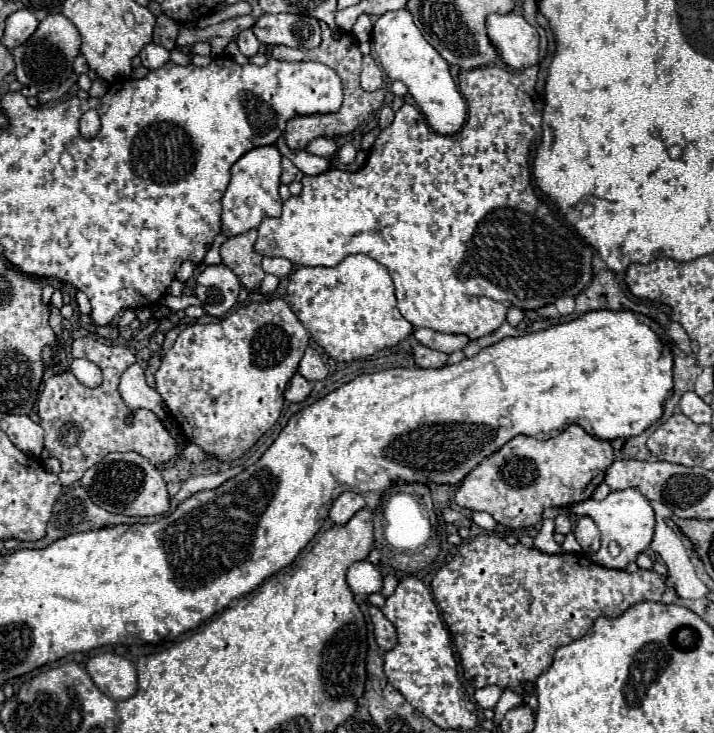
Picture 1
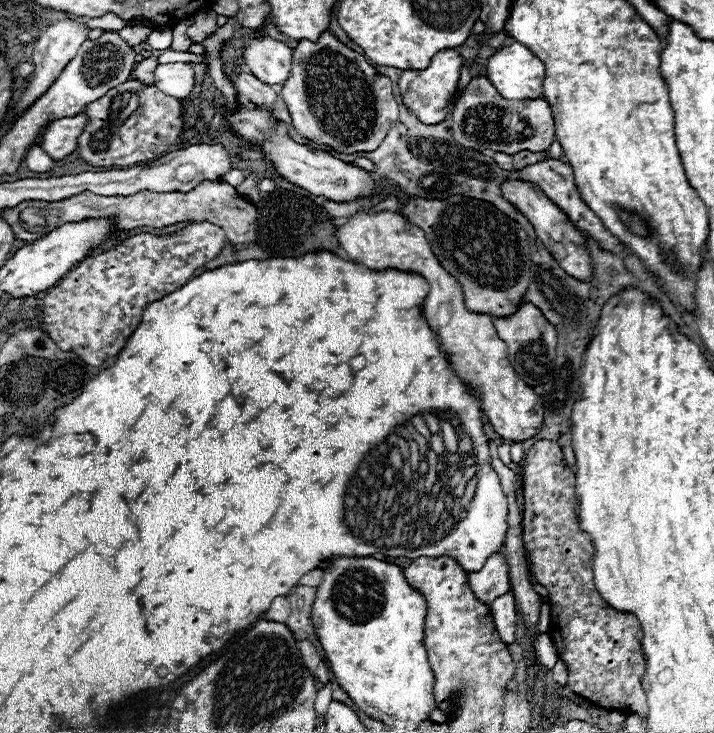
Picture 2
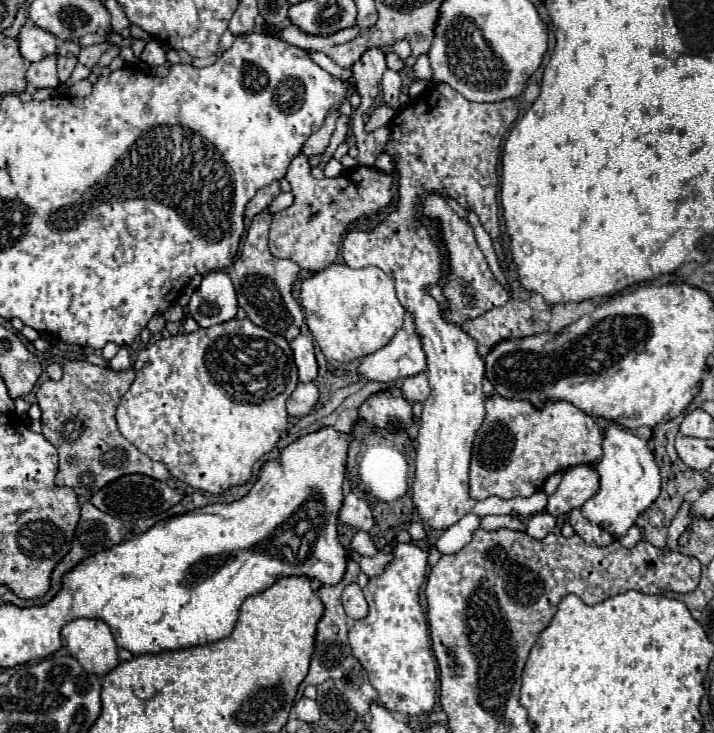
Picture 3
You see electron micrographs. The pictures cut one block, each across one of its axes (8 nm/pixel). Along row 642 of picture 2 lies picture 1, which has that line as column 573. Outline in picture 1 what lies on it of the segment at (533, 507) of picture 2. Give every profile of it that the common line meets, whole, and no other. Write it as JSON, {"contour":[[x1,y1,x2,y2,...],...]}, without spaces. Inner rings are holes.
{"contour":[[484,534,464,542,456,556,436,572,432,594,462,658,464,676,474,688,496,684,500,688,510,686,514,692,524,694,530,690,522,690,520,684,526,680,536,682,536,678,548,670,554,652,562,644,582,638,598,616,616,618,636,602,660,600,664,594,664,580,654,570,638,570,634,574,610,570,584,558,584,554,544,554,536,548,526,548,524,544,510,546,500,536]]}

